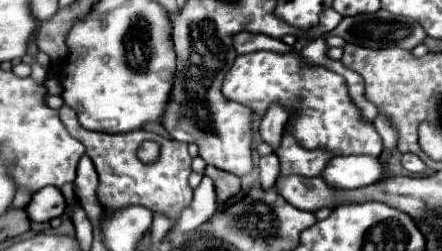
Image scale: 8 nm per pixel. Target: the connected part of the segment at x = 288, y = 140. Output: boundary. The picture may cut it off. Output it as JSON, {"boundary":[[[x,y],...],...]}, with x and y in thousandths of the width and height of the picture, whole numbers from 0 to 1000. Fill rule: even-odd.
{"boundary":[[[640,518],[631,701],[658,701],[658,693],[695,701],[695,709],[726,701],[749,629],[753,629],[753,614],[744,598],[735,598],[735,590],[713,590],[713,598],[686,590],[672,574],[672,558],[649,518]]]}

